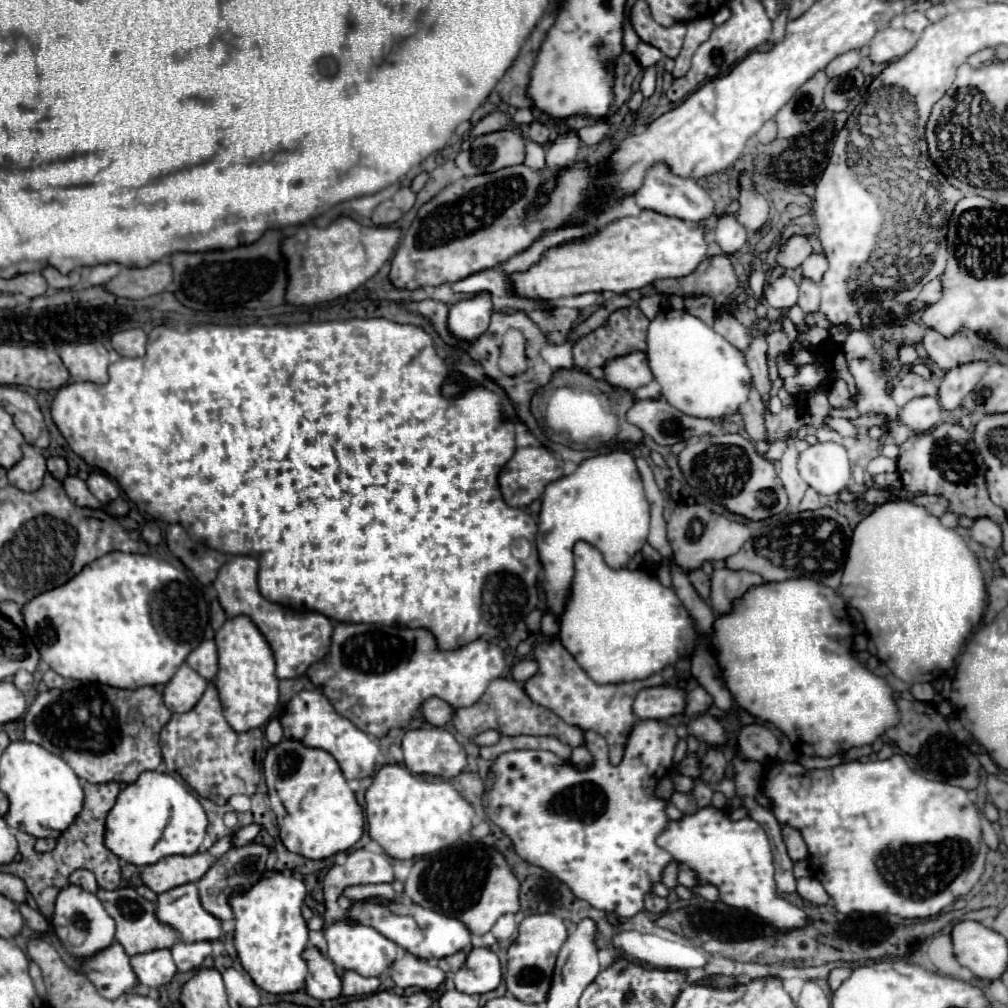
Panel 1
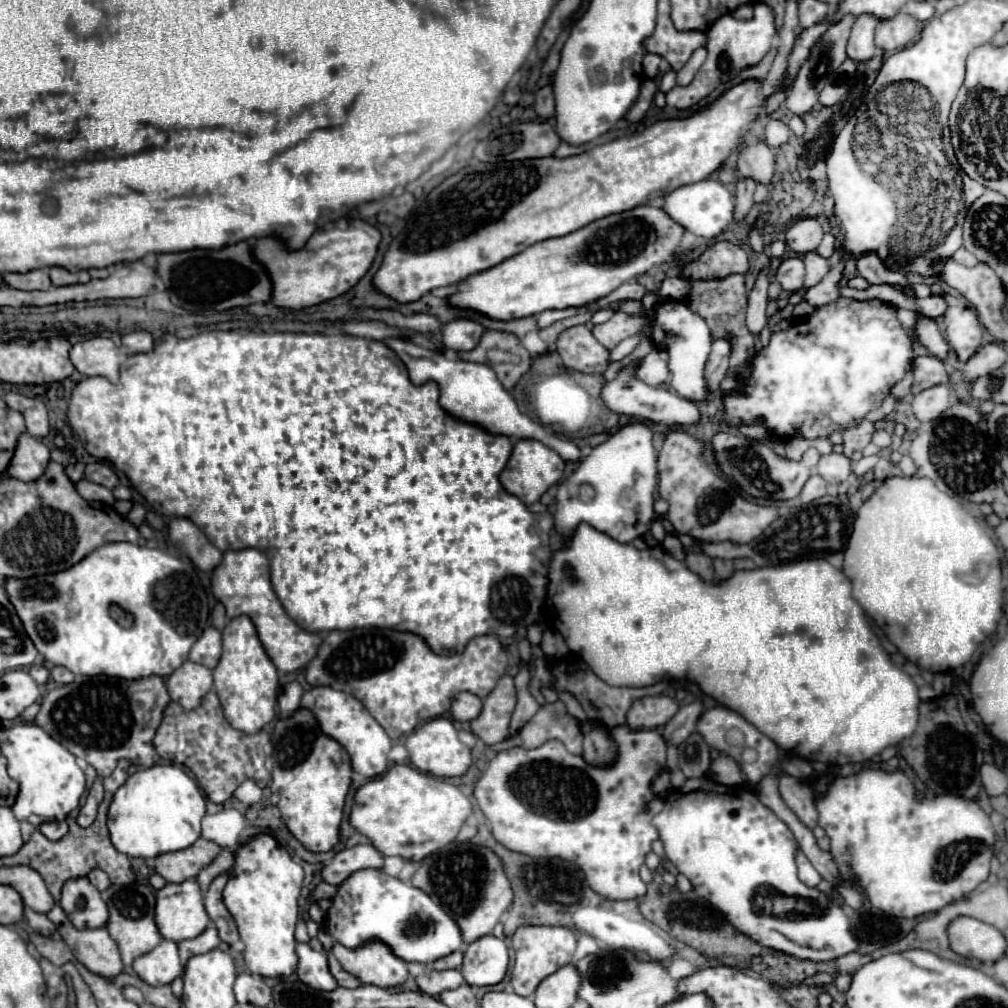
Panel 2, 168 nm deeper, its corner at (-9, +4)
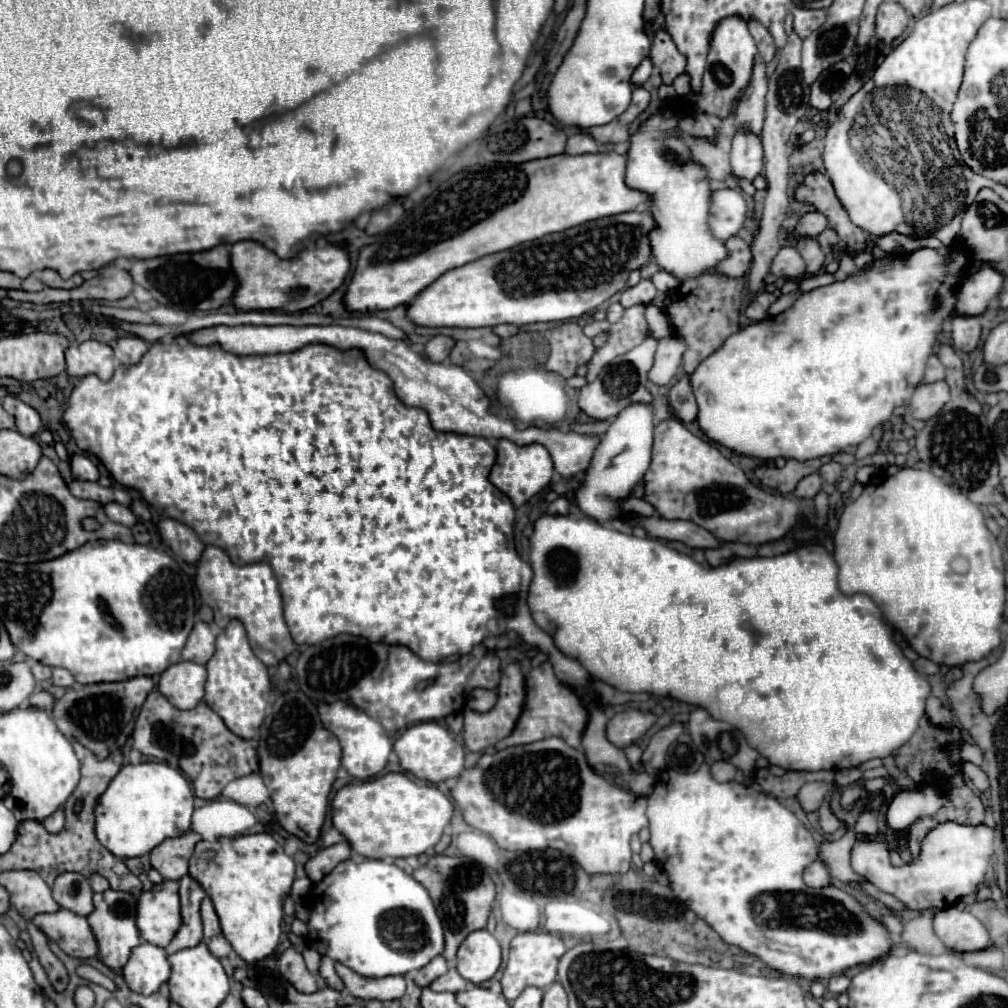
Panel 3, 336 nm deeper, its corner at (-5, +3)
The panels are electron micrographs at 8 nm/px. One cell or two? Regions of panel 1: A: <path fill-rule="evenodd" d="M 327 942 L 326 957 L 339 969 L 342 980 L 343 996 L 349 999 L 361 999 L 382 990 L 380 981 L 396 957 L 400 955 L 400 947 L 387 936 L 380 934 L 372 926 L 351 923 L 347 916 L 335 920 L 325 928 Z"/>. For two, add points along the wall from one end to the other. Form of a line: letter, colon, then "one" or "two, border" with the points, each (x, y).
A: two, border (339, 969), (352, 969), (362, 975), (381, 977)

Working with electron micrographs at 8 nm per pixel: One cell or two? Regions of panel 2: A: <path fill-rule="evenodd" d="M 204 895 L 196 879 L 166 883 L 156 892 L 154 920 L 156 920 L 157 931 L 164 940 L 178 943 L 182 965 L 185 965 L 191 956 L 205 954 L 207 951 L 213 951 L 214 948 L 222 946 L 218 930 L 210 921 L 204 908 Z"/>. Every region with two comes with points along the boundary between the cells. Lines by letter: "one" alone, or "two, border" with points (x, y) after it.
A: two, border (210, 921), (198, 935), (177, 942)

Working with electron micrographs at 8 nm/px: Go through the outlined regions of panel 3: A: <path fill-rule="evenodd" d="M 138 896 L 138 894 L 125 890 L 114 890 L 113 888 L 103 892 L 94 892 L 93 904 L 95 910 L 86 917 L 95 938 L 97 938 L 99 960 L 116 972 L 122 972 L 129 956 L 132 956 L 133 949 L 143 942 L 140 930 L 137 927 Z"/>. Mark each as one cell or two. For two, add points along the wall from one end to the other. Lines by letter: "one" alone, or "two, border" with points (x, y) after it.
A: one

